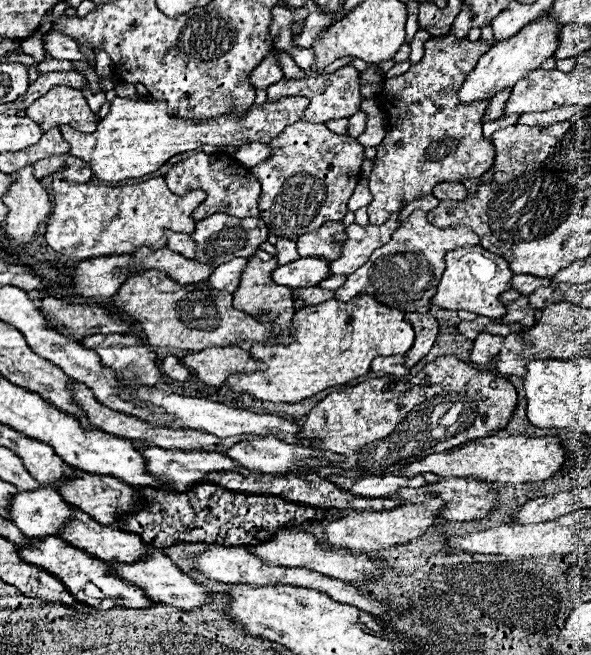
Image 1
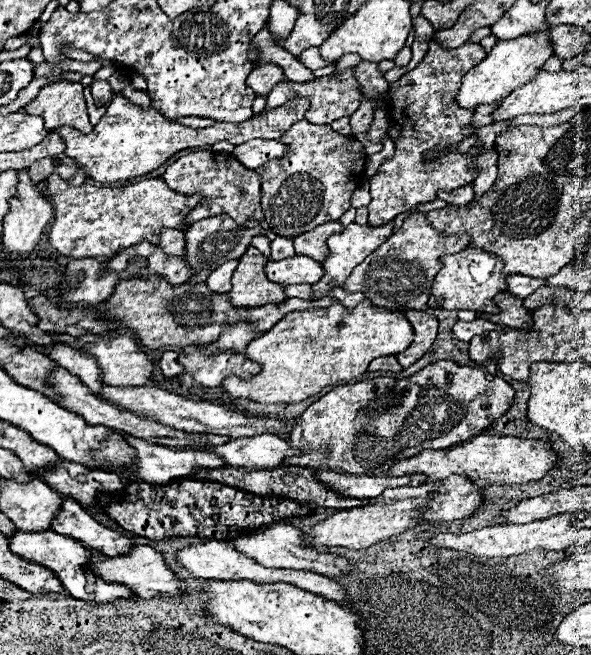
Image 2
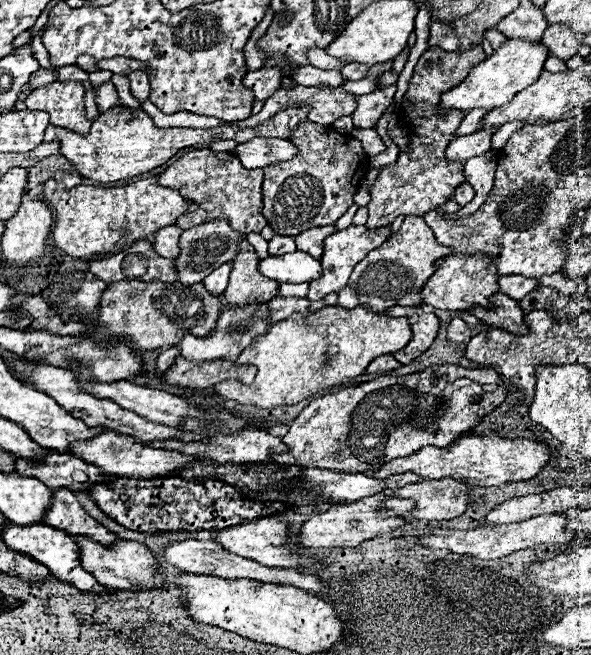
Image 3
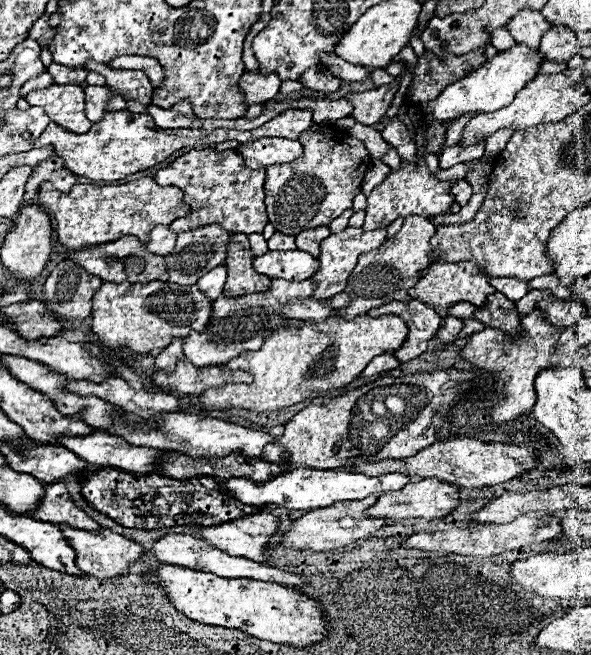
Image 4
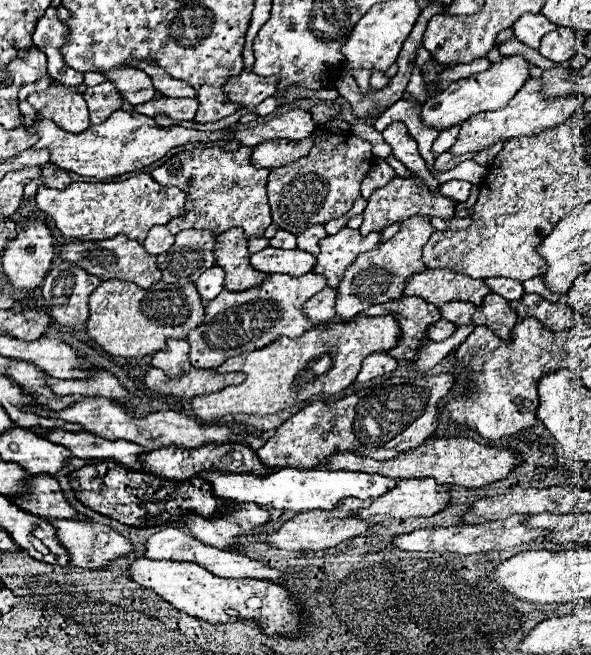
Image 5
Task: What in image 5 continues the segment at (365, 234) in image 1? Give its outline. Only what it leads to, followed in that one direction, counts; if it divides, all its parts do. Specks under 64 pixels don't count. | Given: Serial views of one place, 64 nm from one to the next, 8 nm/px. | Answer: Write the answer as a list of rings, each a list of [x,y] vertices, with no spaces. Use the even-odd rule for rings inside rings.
[[[342,228],[338,234],[320,240],[320,254],[316,256],[318,264],[314,266],[314,272],[326,278],[328,288],[338,290],[344,272],[350,264],[354,264],[358,254],[370,252],[378,248],[378,244],[380,232],[370,232],[368,236],[362,236],[358,230]]]

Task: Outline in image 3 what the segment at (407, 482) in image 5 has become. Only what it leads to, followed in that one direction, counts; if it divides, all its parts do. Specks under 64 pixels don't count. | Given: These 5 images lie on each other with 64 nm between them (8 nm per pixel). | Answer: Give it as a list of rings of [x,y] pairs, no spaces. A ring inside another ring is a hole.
[[[422,480],[418,484],[406,484],[398,490],[384,490],[390,498],[412,498],[416,508],[406,516],[408,520],[452,520],[462,516],[472,498],[470,486],[462,480]]]

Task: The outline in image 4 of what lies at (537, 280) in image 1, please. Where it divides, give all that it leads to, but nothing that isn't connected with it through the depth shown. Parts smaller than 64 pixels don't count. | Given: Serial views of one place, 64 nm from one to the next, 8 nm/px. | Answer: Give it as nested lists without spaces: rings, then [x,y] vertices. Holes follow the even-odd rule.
[[[496,278],[496,280],[490,280],[490,284],[496,288],[496,292],[504,294],[508,300],[514,300],[514,302],[518,302],[522,296],[530,292],[528,282],[518,278]]]

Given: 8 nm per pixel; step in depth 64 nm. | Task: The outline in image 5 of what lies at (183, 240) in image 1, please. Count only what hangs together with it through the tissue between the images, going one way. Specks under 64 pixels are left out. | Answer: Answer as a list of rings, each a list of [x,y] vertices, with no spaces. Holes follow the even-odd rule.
[[[154,226],[146,240],[144,240],[144,248],[146,252],[150,252],[152,256],[158,256],[158,254],[164,254],[166,250],[170,250],[170,246],[174,244],[174,234],[168,232],[166,226]]]

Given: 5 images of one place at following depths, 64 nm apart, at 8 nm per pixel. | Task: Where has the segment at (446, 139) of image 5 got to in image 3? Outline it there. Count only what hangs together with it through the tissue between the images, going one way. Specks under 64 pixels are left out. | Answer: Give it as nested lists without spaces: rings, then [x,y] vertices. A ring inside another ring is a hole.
[[[474,108],[474,112],[468,112],[468,116],[462,120],[456,136],[464,136],[464,134],[472,134],[472,132],[480,130],[484,126],[484,114],[486,112],[488,110],[484,110],[484,108]]]

